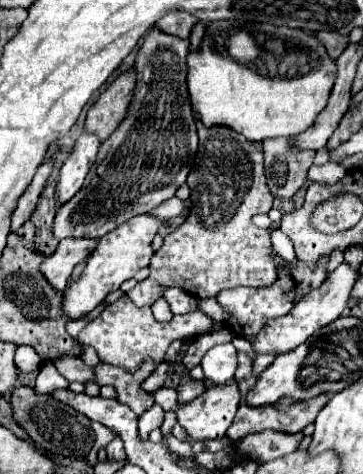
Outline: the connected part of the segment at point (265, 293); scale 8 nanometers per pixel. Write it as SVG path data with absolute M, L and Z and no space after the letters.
M271 252L275 264L277 264L277 280L269 286L269 288L259 288L259 290L253 290L253 288L233 288L233 290L223 290L219 296L217 296L217 302L231 314L231 322L225 324L225 328L233 328L233 332L237 334L243 334L249 342L253 342L255 334L265 326L265 320L267 318L279 318L279 316L285 316L295 302L299 302L303 298L303 294L293 294L291 296L291 282L293 284L301 284L301 282L309 282L311 288L317 288L321 286L321 282L325 280L325 264L327 264L327 258L319 260L317 262L317 268L307 268L303 262L297 262L297 268L285 260L281 260L275 252Z

